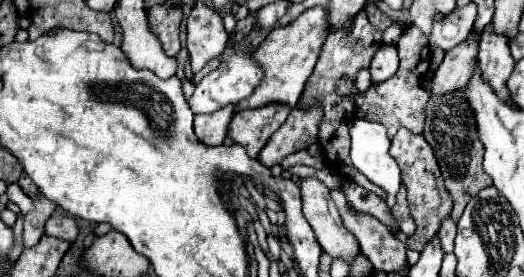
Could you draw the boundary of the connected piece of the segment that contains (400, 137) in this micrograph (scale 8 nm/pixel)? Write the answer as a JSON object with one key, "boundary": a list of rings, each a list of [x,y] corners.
{"boundary":[[[401,128],[395,134],[395,138],[391,140],[389,154],[401,166],[401,178],[403,178],[403,184],[407,186],[409,210],[411,210],[411,216],[413,216],[415,226],[417,226],[415,234],[407,240],[407,246],[411,250],[421,252],[423,246],[429,242],[429,238],[433,238],[433,234],[439,230],[439,226],[445,220],[445,216],[451,214],[453,200],[451,200],[449,192],[443,186],[443,178],[441,178],[441,170],[439,170],[439,164],[435,160],[435,154],[433,154],[431,146],[425,142],[423,136],[415,136],[409,130]]]}

